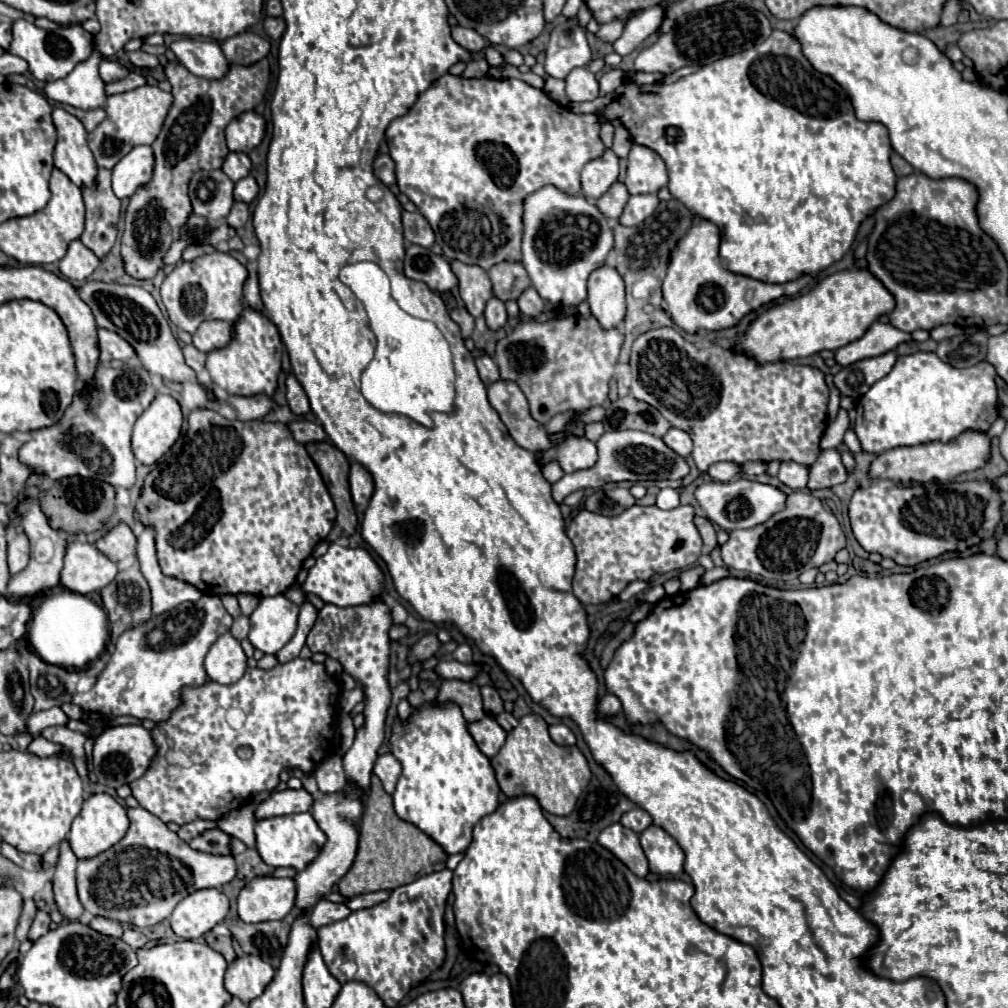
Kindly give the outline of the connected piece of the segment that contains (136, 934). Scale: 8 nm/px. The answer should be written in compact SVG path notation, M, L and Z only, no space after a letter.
M126 927L126 929L124 929L122 939L124 939L132 949L142 949L142 947L148 943L148 937L142 935L138 929L132 929L132 927Z

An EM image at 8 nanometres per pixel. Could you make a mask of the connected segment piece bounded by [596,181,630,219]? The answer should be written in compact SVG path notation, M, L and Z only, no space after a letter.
M616 181L616 183L598 199L596 207L600 209L602 215L612 217L612 219L618 219L618 217L622 215L622 209L624 209L628 197L630 197L630 193L626 191L626 187Z

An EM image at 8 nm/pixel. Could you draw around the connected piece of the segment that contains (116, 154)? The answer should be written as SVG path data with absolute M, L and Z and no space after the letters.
M142 85L120 95L110 95L106 103L106 119L88 133L88 145L94 153L98 167L114 169L114 165L136 145L152 145L162 129L170 105L172 95L154 85Z

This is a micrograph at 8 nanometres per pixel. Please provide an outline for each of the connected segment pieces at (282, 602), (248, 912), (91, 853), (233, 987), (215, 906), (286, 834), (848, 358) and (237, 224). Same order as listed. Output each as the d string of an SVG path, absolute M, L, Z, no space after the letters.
M284 595L262 599L250 615L250 643L270 655L276 655L296 633L300 607L290 603Z
M256 877L238 895L238 917L244 923L284 919L296 905L294 879Z
M100 793L92 795L90 799L84 801L84 807L80 815L72 821L72 829L68 833L68 843L70 849L78 859L92 859L104 851L108 851L112 845L116 845L128 831L128 817L126 811L120 803L116 803L114 797Z
M246 955L230 963L226 971L226 991L244 1003L260 997L268 983L274 979L274 969L270 963L256 959L256 955Z
M200 889L182 899L170 917L172 931L188 941L200 939L214 925L222 923L230 911L230 901L216 889Z
M296 813L256 821L256 849L262 861L270 867L294 867L296 871L302 871L316 859L324 843L326 835L320 831L310 813Z
M876 321L876 323L872 323L872 327L860 339L836 349L834 357L836 357L838 365L848 367L848 365L852 365L860 359L876 357L876 355L882 355L886 351L892 351L904 341L910 341L908 333L892 327L890 323Z
M235 202L234 205L232 205L232 211L230 211L228 217L226 217L226 223L228 223L230 227L234 227L234 229L240 229L240 227L248 221L248 217L250 217L248 205L242 202Z

